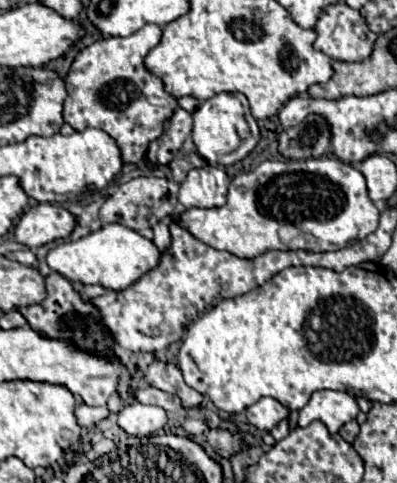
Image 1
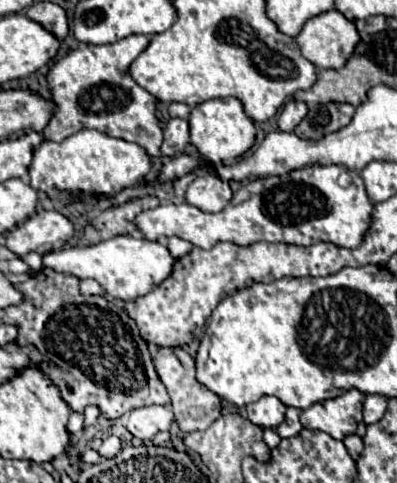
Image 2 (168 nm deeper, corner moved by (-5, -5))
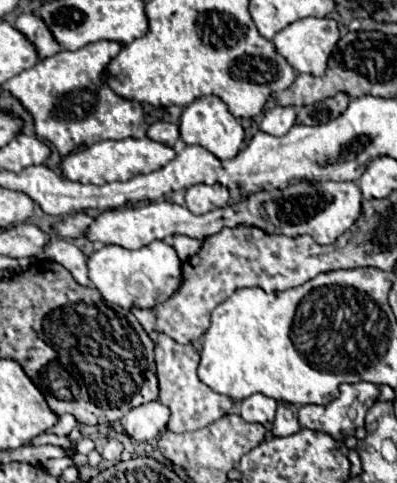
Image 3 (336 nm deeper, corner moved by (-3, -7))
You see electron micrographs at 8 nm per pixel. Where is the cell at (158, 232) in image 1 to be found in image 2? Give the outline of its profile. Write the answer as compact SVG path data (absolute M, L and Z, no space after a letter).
M171 236L169 242L167 242L167 248L169 248L169 252L171 252L173 258L183 258L183 254L189 254L191 252L193 244L187 242L187 240L181 240L177 236Z

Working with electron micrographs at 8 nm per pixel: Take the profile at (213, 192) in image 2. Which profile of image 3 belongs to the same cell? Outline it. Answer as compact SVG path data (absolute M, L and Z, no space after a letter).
M195 184L185 194L185 204L193 214L207 214L217 206L227 206L229 199L228 189L219 184Z

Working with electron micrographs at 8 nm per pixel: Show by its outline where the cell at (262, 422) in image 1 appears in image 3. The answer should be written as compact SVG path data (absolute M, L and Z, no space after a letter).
M253 394L241 402L241 416L247 422L259 422L259 424L271 424L275 420L277 402L263 394Z

